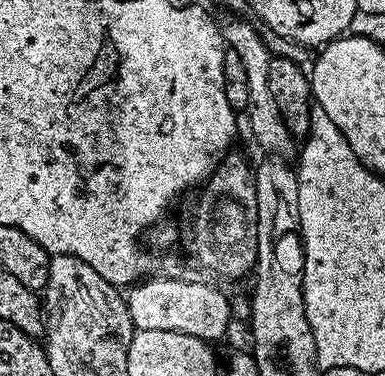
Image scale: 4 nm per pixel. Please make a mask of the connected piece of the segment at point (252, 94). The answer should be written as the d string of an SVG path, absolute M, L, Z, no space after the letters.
M231 16L228 18L228 22L224 21L221 26L223 42L230 50L237 52L237 57L240 58L241 64L245 68L245 80L249 92L249 100L245 107L247 126L251 129L256 144L261 149L267 150L263 152L271 156L290 156L291 153L291 155L294 155L297 150L296 139L293 137L290 128L285 124L285 120L281 120L281 112L277 112L277 104L269 93L269 76L267 73L272 55L263 42L263 35L258 29L255 31L256 23L254 21L251 21L252 23L246 22L246 17Z

